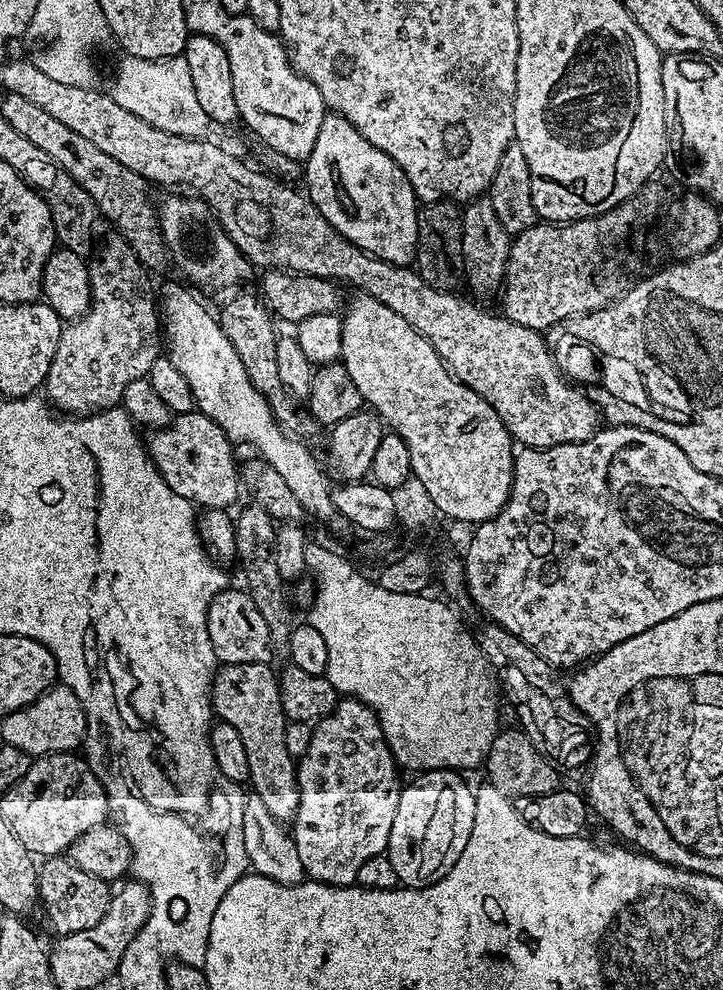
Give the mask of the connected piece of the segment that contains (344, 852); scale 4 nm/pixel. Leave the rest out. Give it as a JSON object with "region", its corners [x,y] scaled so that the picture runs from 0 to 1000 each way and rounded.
{"region":[[[466,706],[459,720],[436,728],[429,755],[423,757],[423,762],[414,764],[409,773],[415,809],[409,826],[401,832],[404,849],[409,853],[412,867],[418,867],[425,888],[479,897],[492,893],[495,878],[506,867],[535,862],[539,834],[545,834],[545,822],[550,818],[556,795],[552,782],[549,770],[537,757],[519,719],[499,707]]]}

